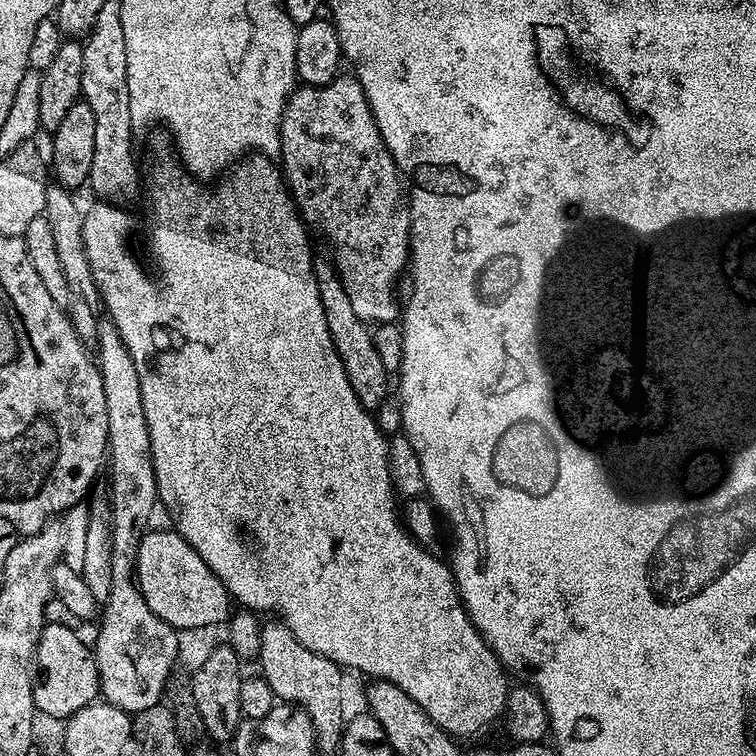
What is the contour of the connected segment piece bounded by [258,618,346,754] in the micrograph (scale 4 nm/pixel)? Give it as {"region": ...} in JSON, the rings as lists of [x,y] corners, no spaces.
{"region":[[[279,619],[265,623],[262,627],[262,650],[258,657],[259,675],[270,682],[277,701],[297,704],[304,708],[314,726],[317,753],[335,753],[344,734],[344,672],[345,669],[330,658],[302,646],[296,635]]]}

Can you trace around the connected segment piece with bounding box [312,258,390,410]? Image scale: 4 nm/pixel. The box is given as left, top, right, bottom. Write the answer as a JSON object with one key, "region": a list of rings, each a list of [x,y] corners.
{"region":[[[313,259],[312,269],[318,282],[318,298],[322,298],[322,310],[326,310],[326,324],[330,326],[330,336],[334,338],[334,348],[338,350],[338,358],[342,358],[342,366],[346,366],[346,378],[350,378],[350,386],[354,386],[354,394],[362,406],[369,410],[378,410],[389,399],[388,380],[390,373],[382,366],[382,354],[374,346],[372,328],[358,314],[354,314],[354,305],[346,294],[346,286],[336,272],[336,265],[331,259]]]}

